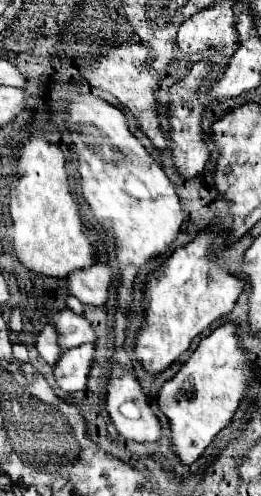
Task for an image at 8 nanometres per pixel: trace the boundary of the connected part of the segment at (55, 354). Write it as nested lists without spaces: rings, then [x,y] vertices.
[[[47,324],[41,334],[37,336],[37,352],[39,356],[49,362],[49,364],[55,364],[59,360],[59,356],[63,354],[63,348],[59,346],[59,332],[53,324]]]

